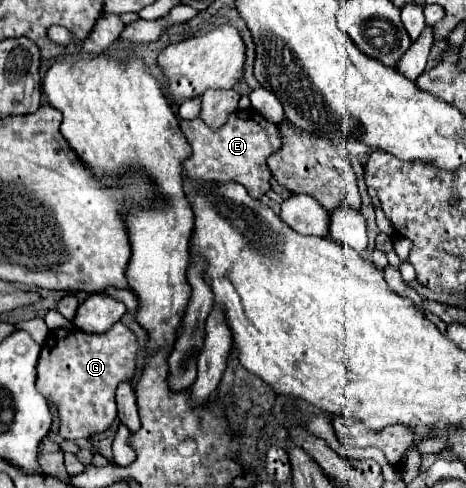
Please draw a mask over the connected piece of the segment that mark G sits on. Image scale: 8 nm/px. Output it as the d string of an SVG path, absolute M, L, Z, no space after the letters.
M116 322L102 334L88 334L72 328L50 330L38 360L36 388L52 398L60 410L60 434L68 440L94 436L110 428L116 418L114 392L118 382L130 380L136 370L138 342L130 328Z

